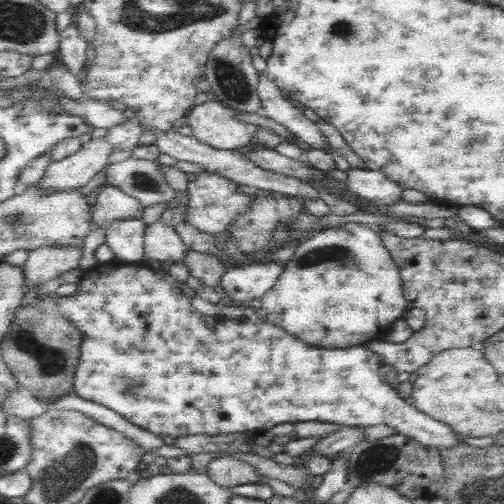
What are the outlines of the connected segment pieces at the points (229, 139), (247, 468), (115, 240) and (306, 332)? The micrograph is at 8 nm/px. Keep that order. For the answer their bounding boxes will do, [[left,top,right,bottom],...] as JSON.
[[186,97,259,151],[206,457,258,492],[105,218,145,264],[261,222,407,349]]

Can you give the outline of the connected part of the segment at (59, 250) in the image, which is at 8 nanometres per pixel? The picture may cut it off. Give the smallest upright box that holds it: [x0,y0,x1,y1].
[23,244,84,288]

